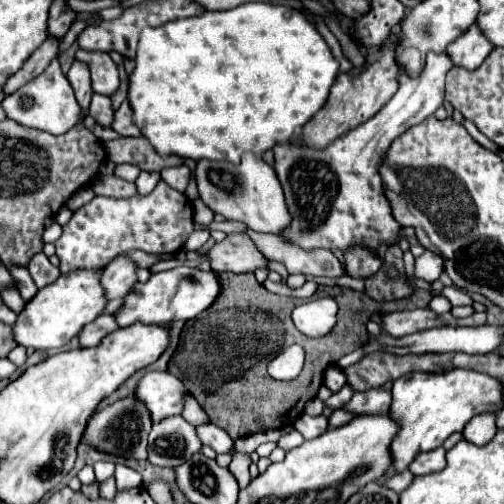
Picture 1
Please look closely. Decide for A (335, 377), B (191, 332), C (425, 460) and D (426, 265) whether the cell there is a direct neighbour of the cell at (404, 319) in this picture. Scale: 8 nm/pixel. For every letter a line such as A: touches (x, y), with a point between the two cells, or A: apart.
A: apart
B: touches (403, 310)
C: apart
D: apart

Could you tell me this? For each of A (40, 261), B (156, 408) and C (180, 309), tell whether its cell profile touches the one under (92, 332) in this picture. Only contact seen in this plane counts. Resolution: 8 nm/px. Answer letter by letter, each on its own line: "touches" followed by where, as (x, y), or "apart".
A: apart
B: apart
C: touches (116, 321)

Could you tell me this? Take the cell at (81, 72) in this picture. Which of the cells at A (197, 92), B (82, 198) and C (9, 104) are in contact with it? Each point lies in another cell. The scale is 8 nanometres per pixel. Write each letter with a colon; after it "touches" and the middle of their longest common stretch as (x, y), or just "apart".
A: apart
B: apart
C: touches (74, 94)

